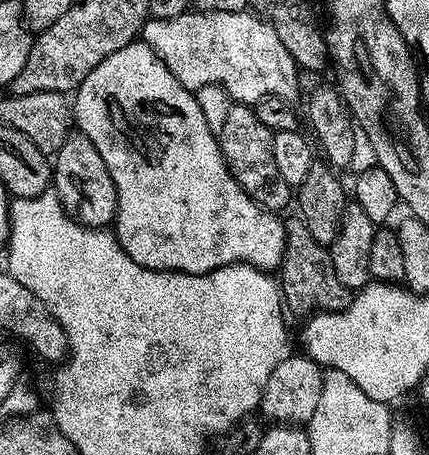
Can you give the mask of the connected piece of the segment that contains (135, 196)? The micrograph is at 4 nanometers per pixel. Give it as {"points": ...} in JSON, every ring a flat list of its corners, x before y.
{"points":[[134,42,115,50,115,54,107,54,83,82,71,100,71,116,75,121,76,131,87,134,91,142,95,142,95,150,99,150,99,158,107,162,107,170,111,174,111,182,115,182,115,194,117,195,117,218,115,221,115,235,121,244,121,249,139,266,159,270,160,272,186,272,202,276,208,272,214,272,228,264,249,264,252,268,259,268,263,272,272,273,280,269,281,259,285,253,285,220,278,213,271,212,257,204,252,196,247,195,239,186,239,182,231,174,227,162,221,153,219,136,211,126,200,109,200,102,194,89,183,86,171,70,161,61,155,49,143,42]]}

